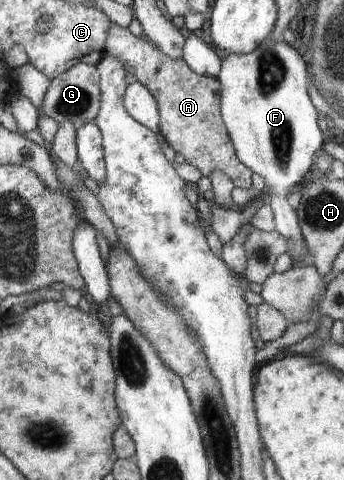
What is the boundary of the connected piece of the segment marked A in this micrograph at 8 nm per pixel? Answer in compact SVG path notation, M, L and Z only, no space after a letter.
M112 21L106 33L108 35L104 43L105 56L116 57L127 68L134 67L134 77L152 93L158 103L159 132L168 145L173 147L176 153L183 155L185 163L194 165L204 177L209 177L216 169L228 175L234 187L251 187L254 173L238 159L221 116L220 81L217 78L198 75L191 68L187 58L172 59L144 35L135 36L128 28L120 27Z

